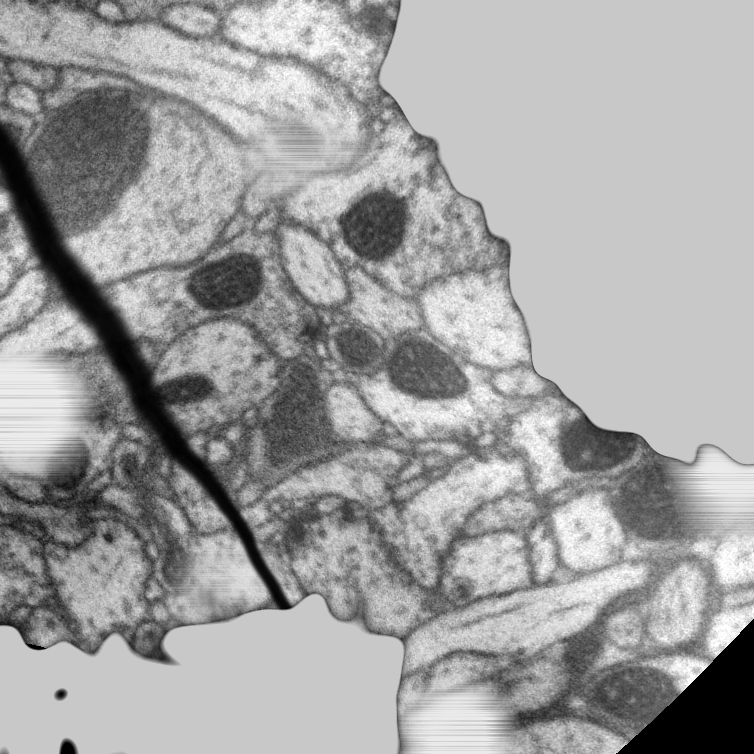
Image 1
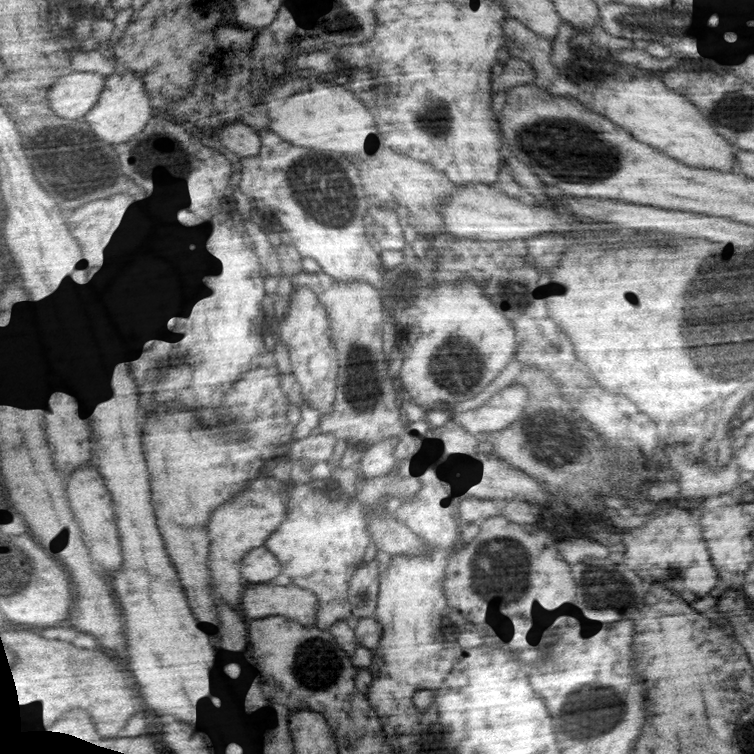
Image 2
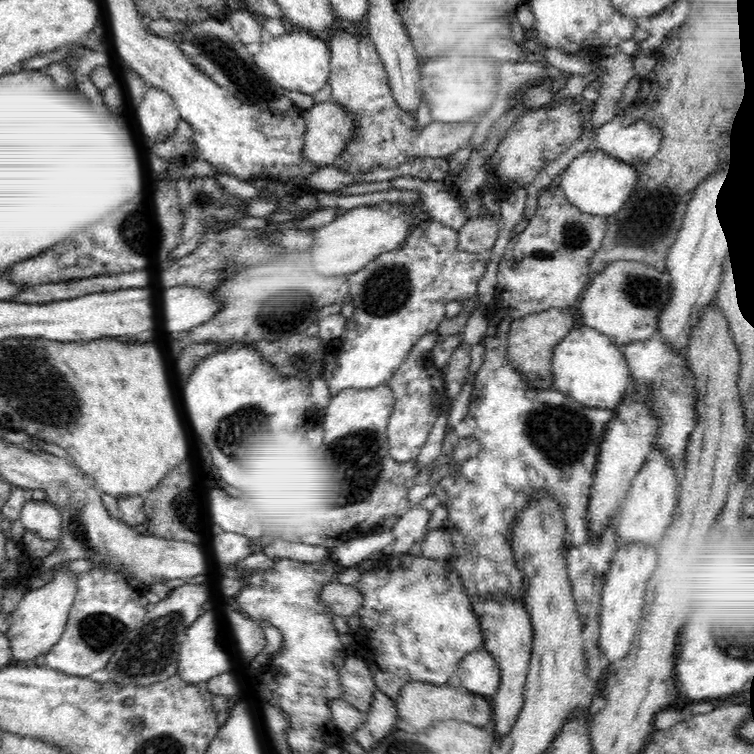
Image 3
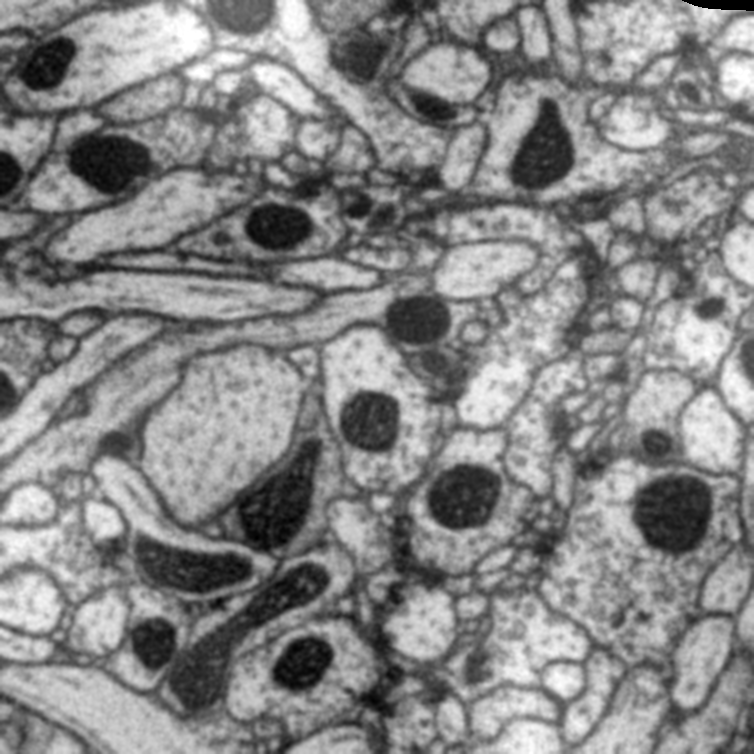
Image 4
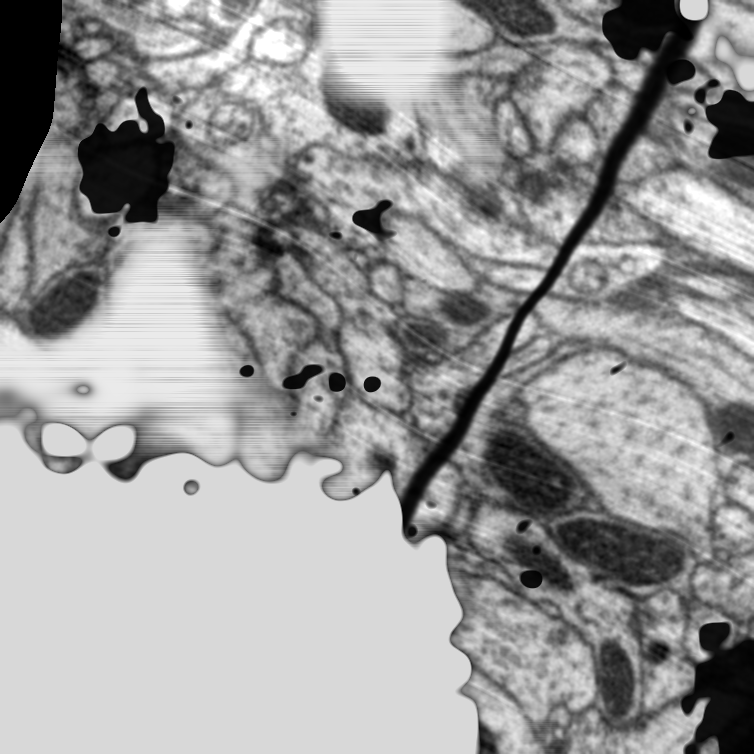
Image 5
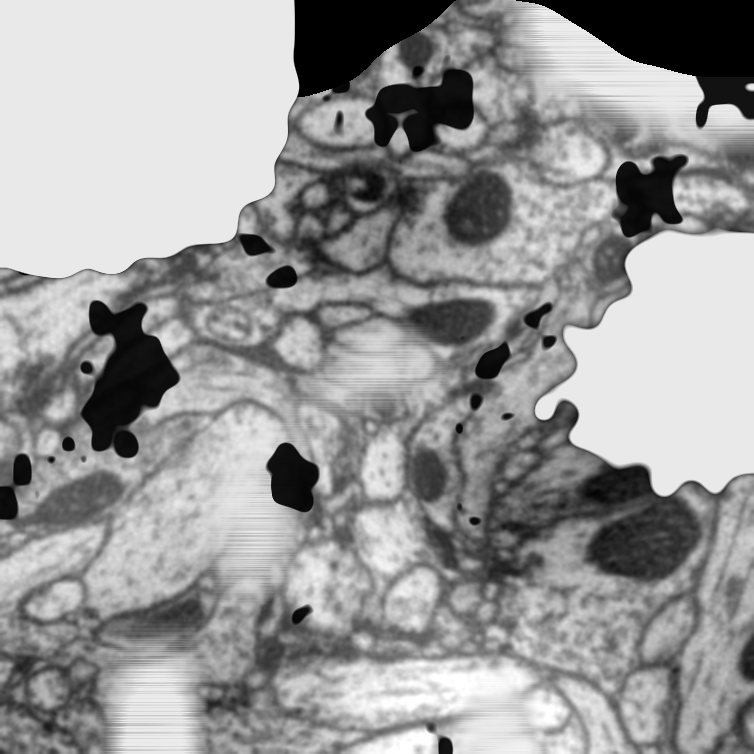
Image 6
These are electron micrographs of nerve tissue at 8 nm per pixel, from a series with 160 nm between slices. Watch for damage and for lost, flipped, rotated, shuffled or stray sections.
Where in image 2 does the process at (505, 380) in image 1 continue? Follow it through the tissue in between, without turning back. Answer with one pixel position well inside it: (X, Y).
(244, 142)

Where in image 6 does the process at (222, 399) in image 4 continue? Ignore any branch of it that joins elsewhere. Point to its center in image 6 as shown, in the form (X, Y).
(178, 520)

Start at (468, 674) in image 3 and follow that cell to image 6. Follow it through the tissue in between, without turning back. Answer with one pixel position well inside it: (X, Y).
(545, 709)

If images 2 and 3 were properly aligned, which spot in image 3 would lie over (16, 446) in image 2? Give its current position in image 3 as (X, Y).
(708, 491)

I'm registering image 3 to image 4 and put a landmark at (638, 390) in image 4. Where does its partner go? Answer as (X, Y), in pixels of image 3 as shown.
(508, 344)

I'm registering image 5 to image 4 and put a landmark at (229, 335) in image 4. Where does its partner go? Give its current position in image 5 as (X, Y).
(640, 324)

